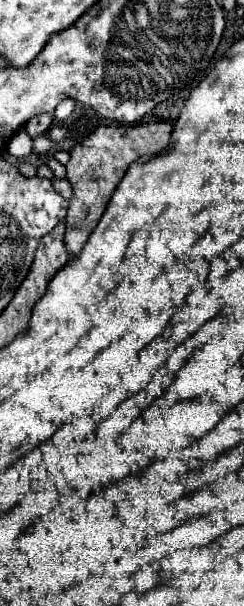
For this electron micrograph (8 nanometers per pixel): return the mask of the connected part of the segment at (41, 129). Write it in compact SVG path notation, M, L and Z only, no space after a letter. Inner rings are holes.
M39 115L39 117L33 117L31 121L25 123L25 131L35 139L35 137L47 133L47 129L51 127L51 123L53 123L51 115Z

